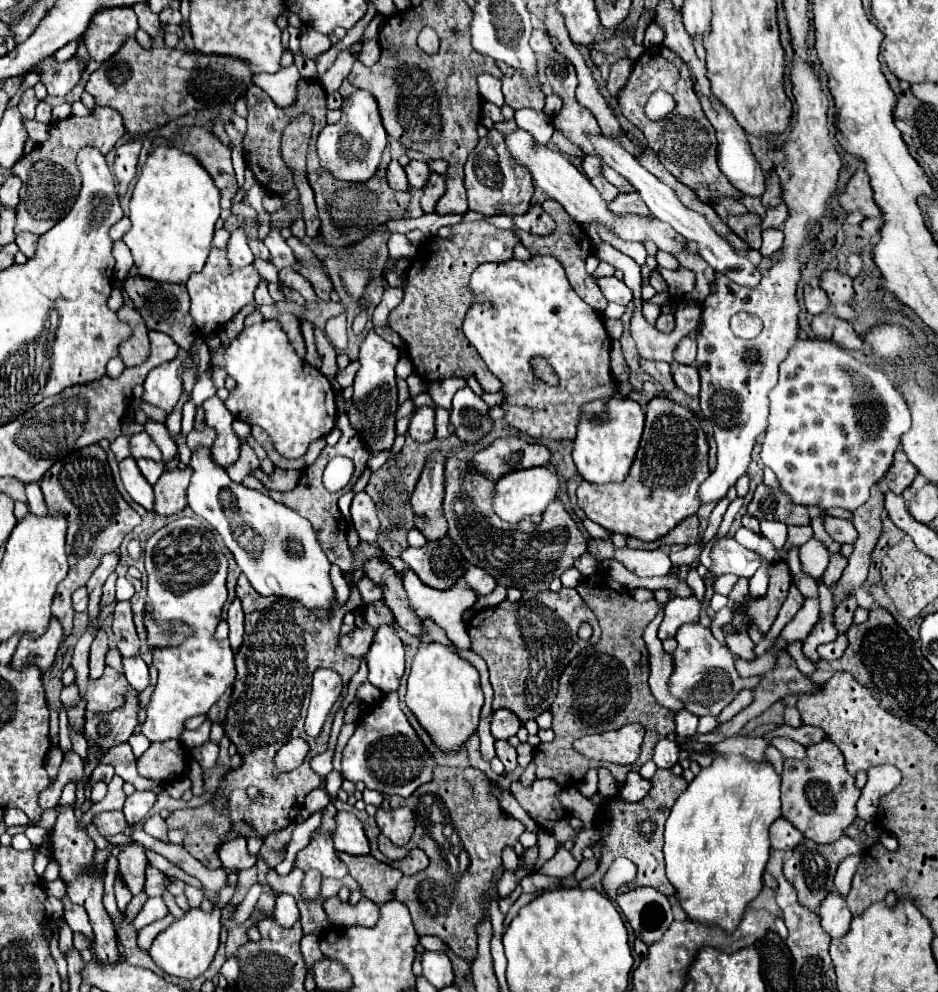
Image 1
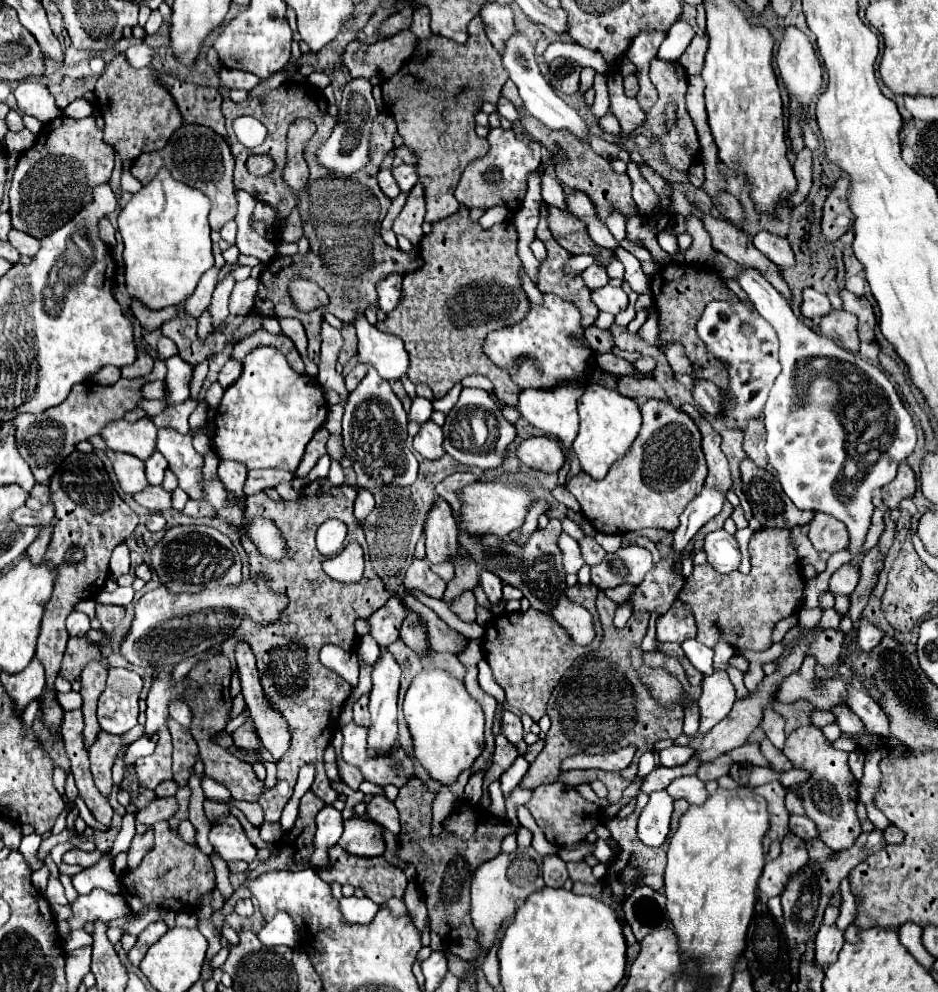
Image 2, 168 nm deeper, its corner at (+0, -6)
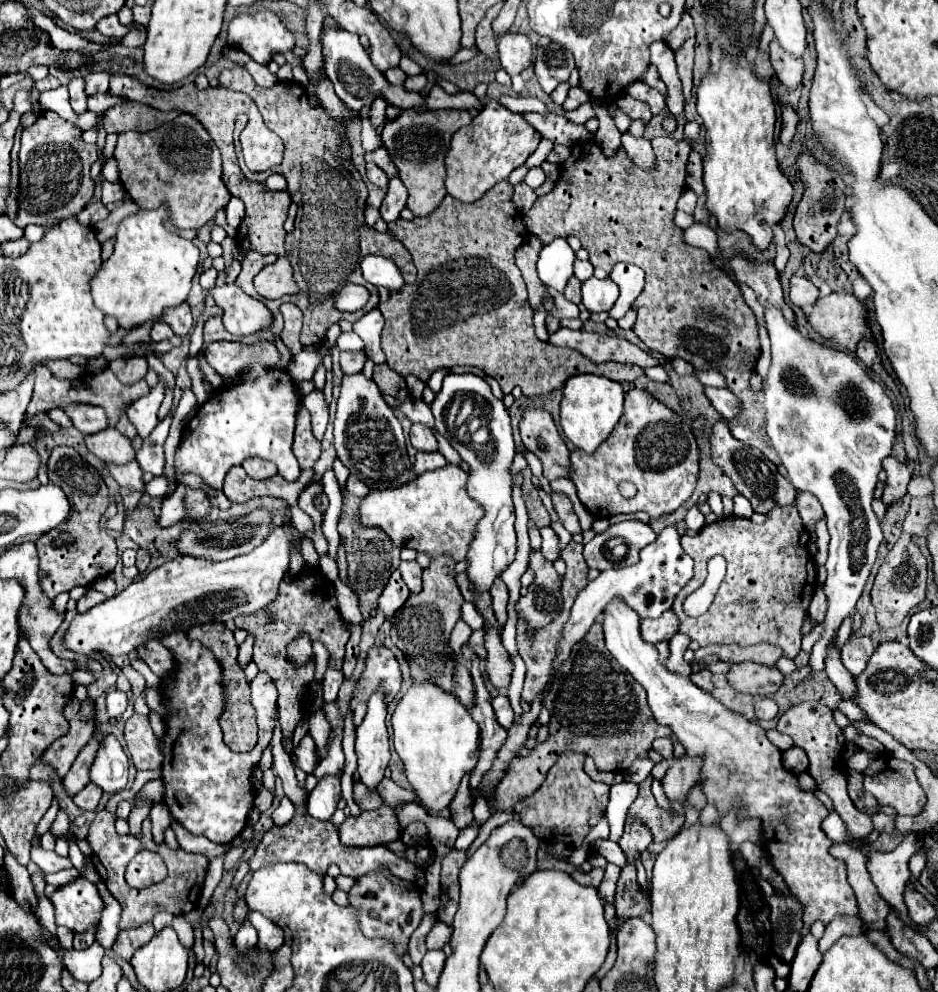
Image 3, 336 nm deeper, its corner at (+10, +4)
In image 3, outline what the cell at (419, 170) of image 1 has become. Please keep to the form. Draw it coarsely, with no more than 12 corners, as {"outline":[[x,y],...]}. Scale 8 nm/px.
{"outline":[[386,147],[366,153],[368,163],[376,163],[388,177],[396,175]]}

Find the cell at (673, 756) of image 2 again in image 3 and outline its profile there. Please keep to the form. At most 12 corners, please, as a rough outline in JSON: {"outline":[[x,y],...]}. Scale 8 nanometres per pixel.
{"outline":[[656,739],[654,751],[662,753],[664,759],[672,757],[672,739]]}

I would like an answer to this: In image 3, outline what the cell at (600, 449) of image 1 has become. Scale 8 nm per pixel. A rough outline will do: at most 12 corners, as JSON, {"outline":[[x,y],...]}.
{"outline":[[600,375],[564,383],[560,425],[594,453],[624,411],[622,385]]}

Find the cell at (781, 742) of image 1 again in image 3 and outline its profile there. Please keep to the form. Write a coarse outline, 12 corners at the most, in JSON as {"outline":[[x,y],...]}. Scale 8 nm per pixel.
{"outline":[[770,697],[756,701],[756,719],[770,721],[778,715],[778,705]]}

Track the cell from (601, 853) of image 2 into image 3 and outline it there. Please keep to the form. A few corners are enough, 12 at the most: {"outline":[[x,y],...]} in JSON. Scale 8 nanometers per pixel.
{"outline":[[602,841],[598,853],[618,867],[628,867],[628,857],[616,841]]}

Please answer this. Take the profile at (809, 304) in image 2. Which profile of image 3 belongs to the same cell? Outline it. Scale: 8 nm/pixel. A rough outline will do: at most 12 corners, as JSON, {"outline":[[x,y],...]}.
{"outline":[[790,279],[790,301],[796,307],[812,305],[818,287],[810,279]]}

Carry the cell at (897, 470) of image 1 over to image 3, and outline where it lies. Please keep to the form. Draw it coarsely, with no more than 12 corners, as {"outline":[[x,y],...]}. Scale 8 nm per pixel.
{"outline":[[886,457],[888,475],[882,501],[892,505],[906,495],[912,473],[904,463]]}

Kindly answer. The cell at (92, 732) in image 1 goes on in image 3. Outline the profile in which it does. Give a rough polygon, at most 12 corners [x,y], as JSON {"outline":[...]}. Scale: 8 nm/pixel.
{"outline":[[90,739],[64,777],[68,797],[74,797],[88,781],[88,765],[100,743]]}

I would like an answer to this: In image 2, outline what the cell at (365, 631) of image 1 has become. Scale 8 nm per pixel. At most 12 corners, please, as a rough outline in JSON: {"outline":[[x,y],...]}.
{"outline":[[402,593],[368,619],[368,635],[382,651],[398,639],[408,615]]}

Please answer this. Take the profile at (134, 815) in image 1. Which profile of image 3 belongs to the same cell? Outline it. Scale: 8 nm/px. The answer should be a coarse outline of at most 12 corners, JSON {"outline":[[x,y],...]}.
{"outline":[[106,735],[90,765],[90,781],[106,793],[126,787],[128,757]]}

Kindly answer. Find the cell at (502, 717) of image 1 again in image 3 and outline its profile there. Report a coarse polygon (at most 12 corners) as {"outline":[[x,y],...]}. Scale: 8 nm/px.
{"outline":[[506,695],[494,697],[492,707],[504,729],[512,725],[514,711]]}

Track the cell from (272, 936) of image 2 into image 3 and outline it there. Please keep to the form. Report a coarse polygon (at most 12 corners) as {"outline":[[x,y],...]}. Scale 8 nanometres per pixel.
{"outline":[[250,923],[242,925],[234,937],[240,955],[248,953],[258,941]]}

